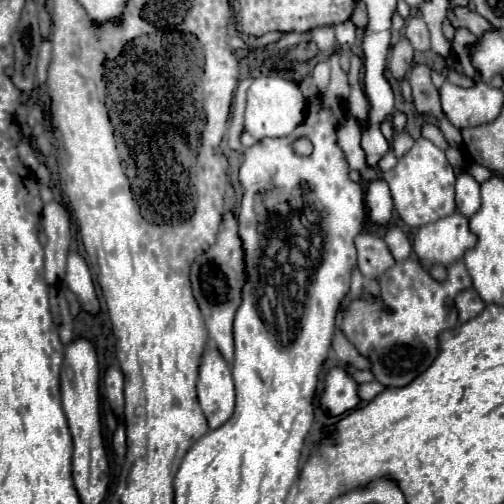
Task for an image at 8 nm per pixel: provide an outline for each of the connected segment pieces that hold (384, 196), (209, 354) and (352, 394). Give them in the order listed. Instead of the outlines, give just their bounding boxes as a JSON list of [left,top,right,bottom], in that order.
[[366,181,392,225],[196,333,234,429],[320,367,358,415]]

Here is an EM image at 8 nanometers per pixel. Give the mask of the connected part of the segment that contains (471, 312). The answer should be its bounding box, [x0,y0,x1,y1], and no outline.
[456,289,484,323]

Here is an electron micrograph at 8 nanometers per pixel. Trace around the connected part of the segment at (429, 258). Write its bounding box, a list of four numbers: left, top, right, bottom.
[414,211,476,267]

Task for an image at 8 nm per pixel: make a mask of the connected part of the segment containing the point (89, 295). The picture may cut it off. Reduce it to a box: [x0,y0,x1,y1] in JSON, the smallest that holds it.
[66,253,98,313]

